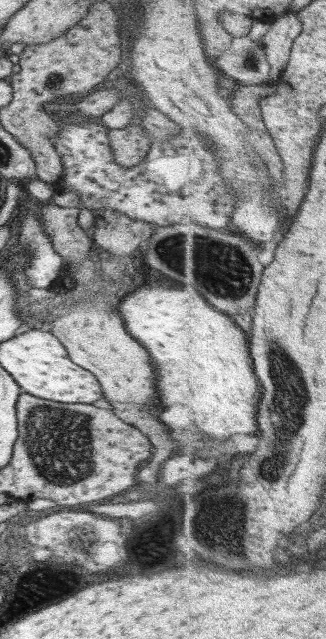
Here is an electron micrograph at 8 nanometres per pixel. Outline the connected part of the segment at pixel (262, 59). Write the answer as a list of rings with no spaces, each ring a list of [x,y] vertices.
[[[247,36],[233,37],[232,46],[216,60],[222,74],[243,85],[271,82],[272,67],[262,40],[254,41]]]

